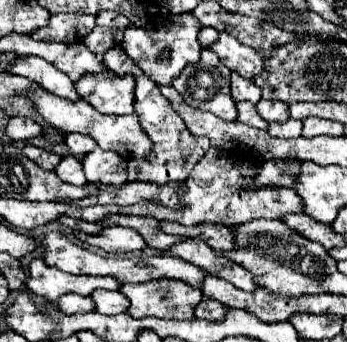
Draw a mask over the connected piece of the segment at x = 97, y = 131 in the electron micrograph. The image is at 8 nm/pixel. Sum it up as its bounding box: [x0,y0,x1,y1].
[33,91,153,159]

